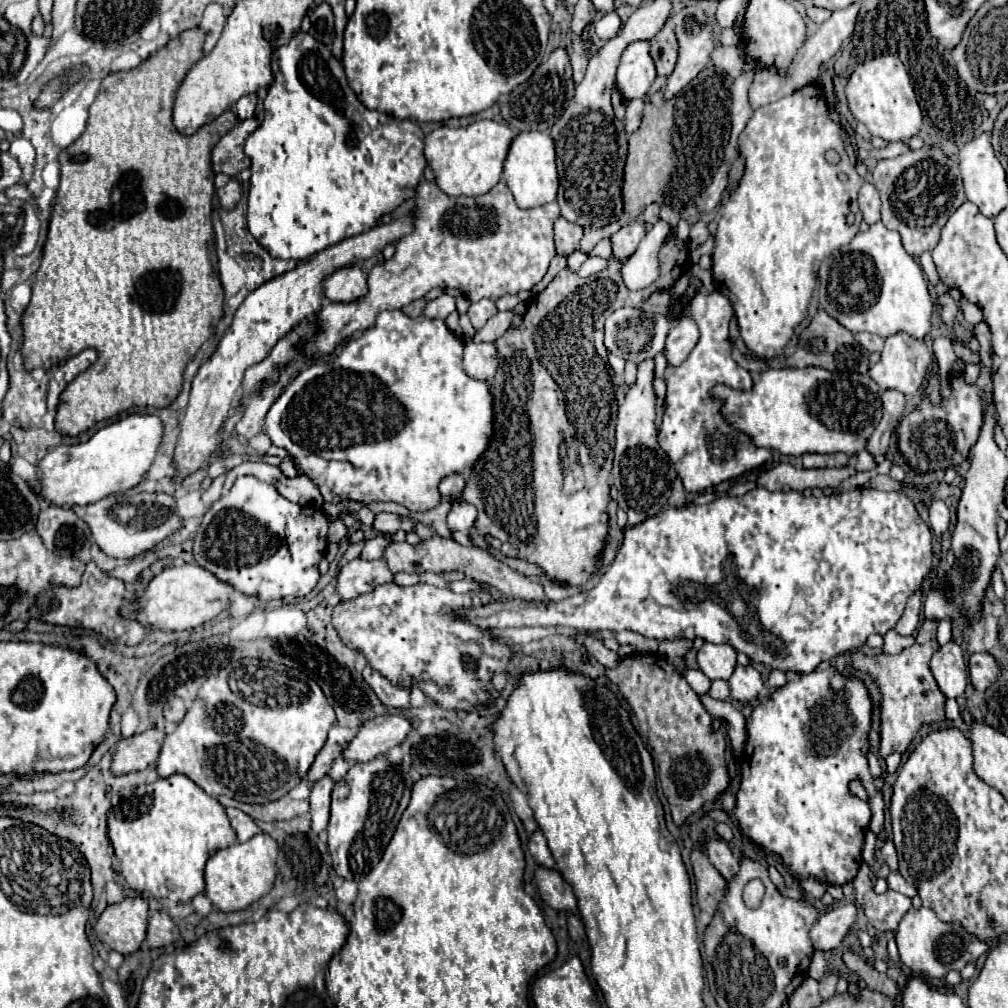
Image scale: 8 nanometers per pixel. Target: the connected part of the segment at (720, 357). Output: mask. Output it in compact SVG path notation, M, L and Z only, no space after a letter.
M698 292L690 302L690 312L700 326L700 340L680 366L668 366L664 372L668 392L658 442L674 462L686 492L698 494L710 486L762 466L770 458L770 452L752 444L752 438L744 436L744 432L736 432L736 428L720 416L720 404L708 396L716 384L728 384L728 388L740 390L752 388L752 376L730 358L728 322L734 316L730 300L722 292Z

